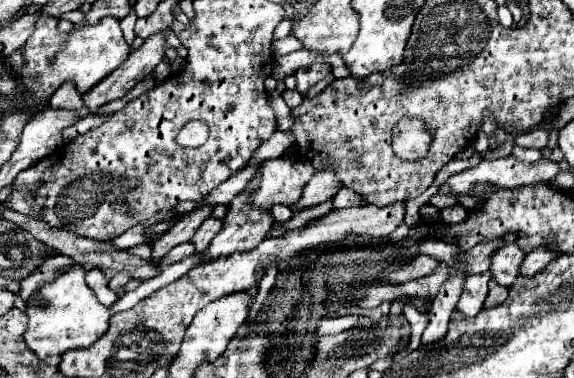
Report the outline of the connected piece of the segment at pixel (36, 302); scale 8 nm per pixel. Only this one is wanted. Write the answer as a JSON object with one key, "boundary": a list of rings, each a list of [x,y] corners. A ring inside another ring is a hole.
{"boundary":[[[72,263],[54,281],[44,283],[28,297],[28,329],[24,333],[24,341],[38,355],[38,359],[64,355],[68,349],[74,347],[90,347],[106,333],[112,313],[96,299],[94,291],[84,283],[84,275],[86,269],[80,263]]]}

